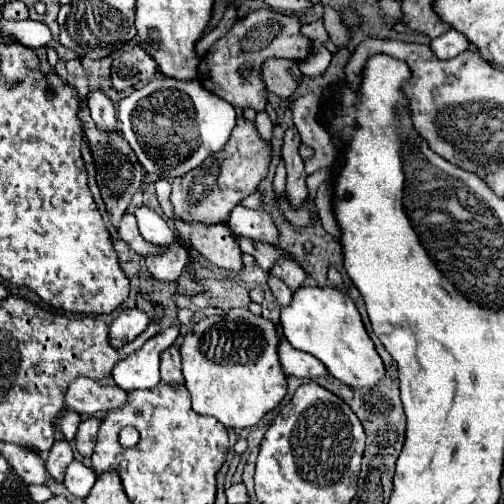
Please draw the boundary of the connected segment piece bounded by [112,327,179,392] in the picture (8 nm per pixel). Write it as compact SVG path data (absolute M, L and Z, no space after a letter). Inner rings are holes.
M169 327L149 339L133 356L121 360L112 371L112 378L117 386L127 392L155 388L161 380L160 354L175 343L178 335L177 327Z

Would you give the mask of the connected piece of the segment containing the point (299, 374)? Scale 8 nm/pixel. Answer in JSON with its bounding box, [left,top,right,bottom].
[279,338,327,380]

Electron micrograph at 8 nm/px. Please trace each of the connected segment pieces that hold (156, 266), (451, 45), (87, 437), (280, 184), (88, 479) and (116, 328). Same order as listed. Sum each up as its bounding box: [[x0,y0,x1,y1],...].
[[147,244,189,282],[431,28,469,60],[75,416,101,458],[273,160,287,196],[63,460,95,498],[109,308,149,348]]

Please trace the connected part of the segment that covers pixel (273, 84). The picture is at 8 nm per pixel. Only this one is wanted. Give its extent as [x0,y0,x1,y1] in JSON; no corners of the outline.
[261,58,301,98]

